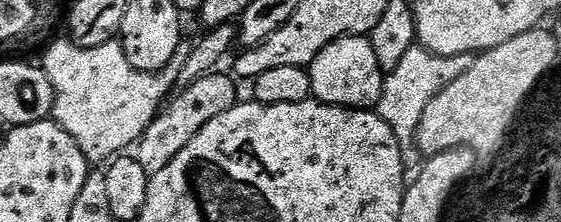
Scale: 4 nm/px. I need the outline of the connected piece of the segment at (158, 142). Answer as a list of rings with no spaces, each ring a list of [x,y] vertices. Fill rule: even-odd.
[[[209,72],[201,78],[195,78],[192,82],[183,87],[181,94],[173,93],[171,97],[161,106],[156,119],[144,129],[144,135],[134,147],[134,156],[142,168],[146,168],[149,176],[162,172],[186,144],[194,138],[208,124],[222,112],[226,112],[231,106],[237,105],[236,98],[237,83],[231,77],[220,74],[221,72]],[[176,94],[176,95],[175,95]]]

